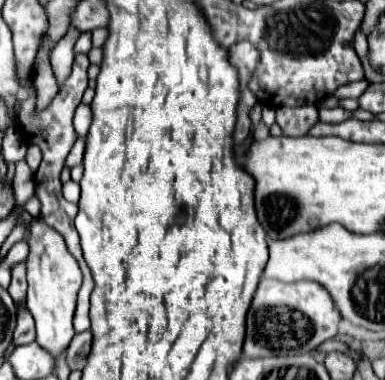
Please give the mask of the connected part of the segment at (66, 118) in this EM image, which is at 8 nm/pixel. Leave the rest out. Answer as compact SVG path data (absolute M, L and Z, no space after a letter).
M85 53L75 55L71 75L63 81L63 85L59 85L57 95L53 97L49 107L45 107L43 111L35 111L35 97L29 97L27 101L17 105L17 125L19 125L19 131L25 139L25 143L27 145L37 145L43 153L43 161L39 165L39 171L35 173L35 195L41 201L41 215L39 217L45 219L45 223L51 223L51 227L57 229L63 235L69 253L77 259L77 263L83 271L83 285L81 285L81 291L79 291L77 309L75 309L75 317L73 317L73 327L75 327L77 333L83 333L83 331L89 329L89 295L93 291L93 277L91 277L91 271L89 271L89 267L83 259L81 245L79 245L79 233L73 225L73 219L77 215L77 205L69 203L63 197L59 175L61 175L61 169L65 165L65 159L67 159L73 143L77 141L77 133L73 129L73 113L75 113L75 107L81 103L83 91L87 89L87 67L89 67L87 55Z

